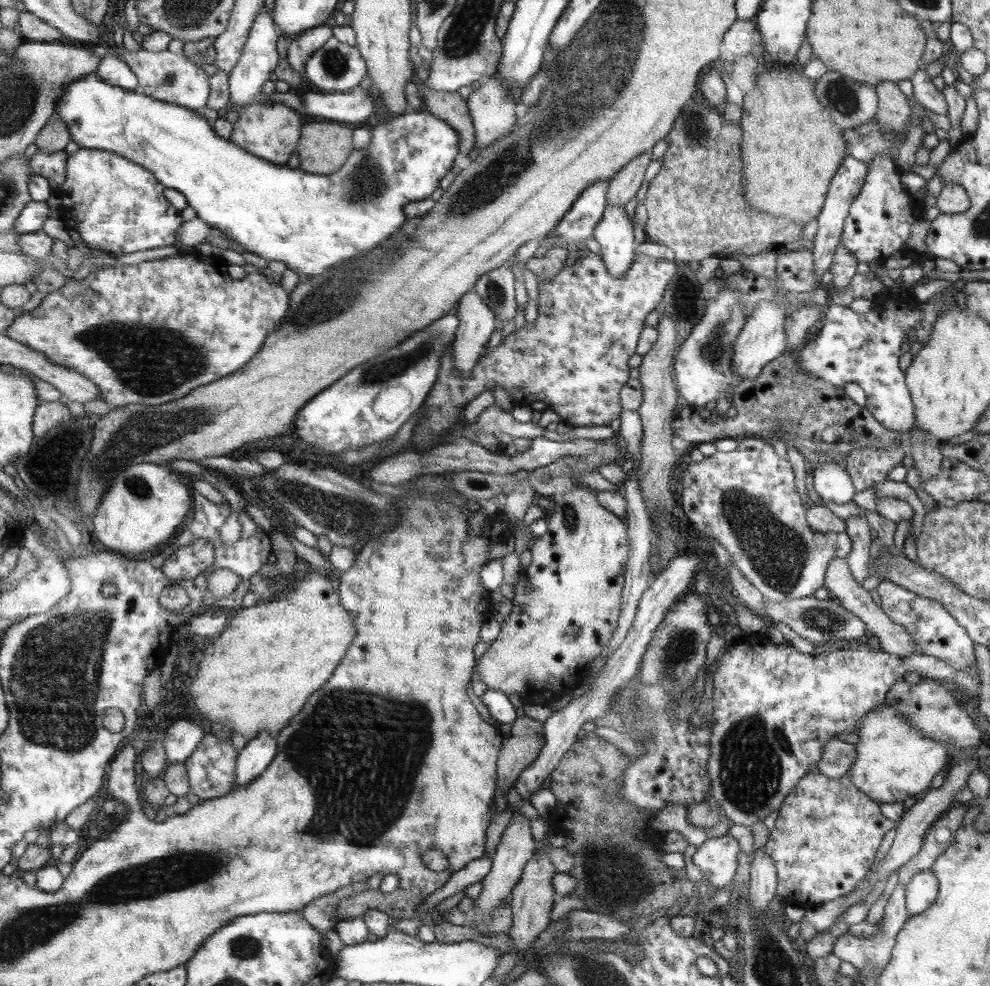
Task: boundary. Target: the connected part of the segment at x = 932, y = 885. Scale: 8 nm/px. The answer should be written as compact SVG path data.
M931 869L923 870L912 877L906 886L907 911L917 915L935 903L939 895L939 880Z

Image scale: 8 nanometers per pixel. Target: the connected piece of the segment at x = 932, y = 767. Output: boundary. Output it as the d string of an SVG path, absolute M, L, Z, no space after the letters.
M886 704L882 709L872 710L863 716L857 734L860 740L855 744L855 763L847 774L861 790L871 796L872 800L879 801L880 804L903 803L906 798L914 797L914 794L928 790L932 778L946 764L947 744L943 744L942 740L931 740L927 733L915 728L915 725L911 724L911 720L907 720L907 716L903 716L903 712L897 712L895 708Z

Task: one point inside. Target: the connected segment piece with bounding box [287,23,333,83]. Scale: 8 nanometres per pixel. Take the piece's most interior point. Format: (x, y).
(304, 45)

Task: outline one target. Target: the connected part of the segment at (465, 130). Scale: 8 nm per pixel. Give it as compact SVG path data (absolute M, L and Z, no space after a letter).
M418 79L417 86L422 93L428 112L440 120L446 121L459 134L460 152L470 154L475 147L473 120L470 116L467 100L457 92L436 92L424 86L424 81Z

